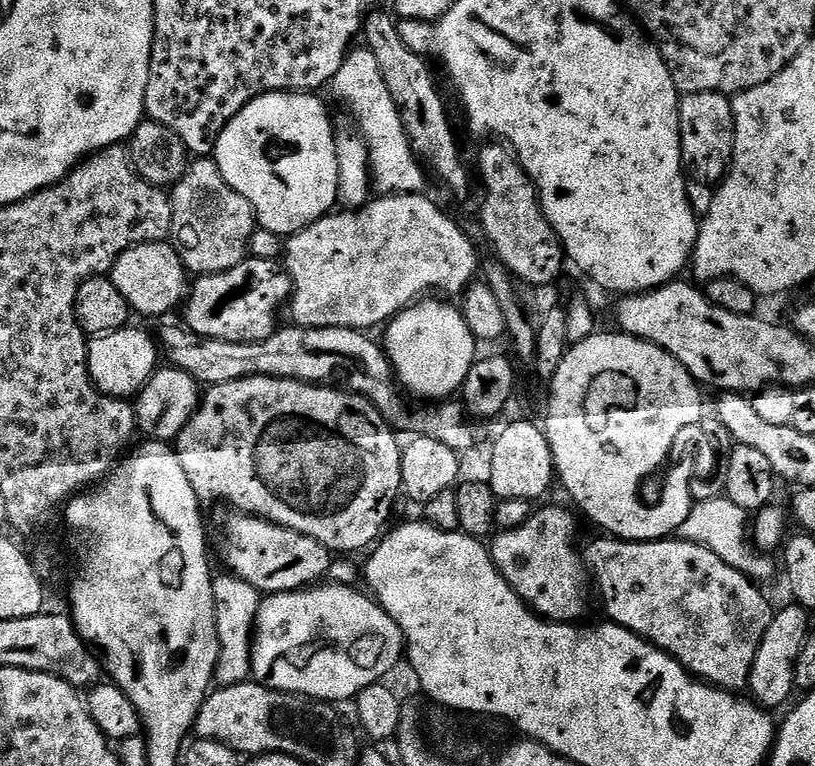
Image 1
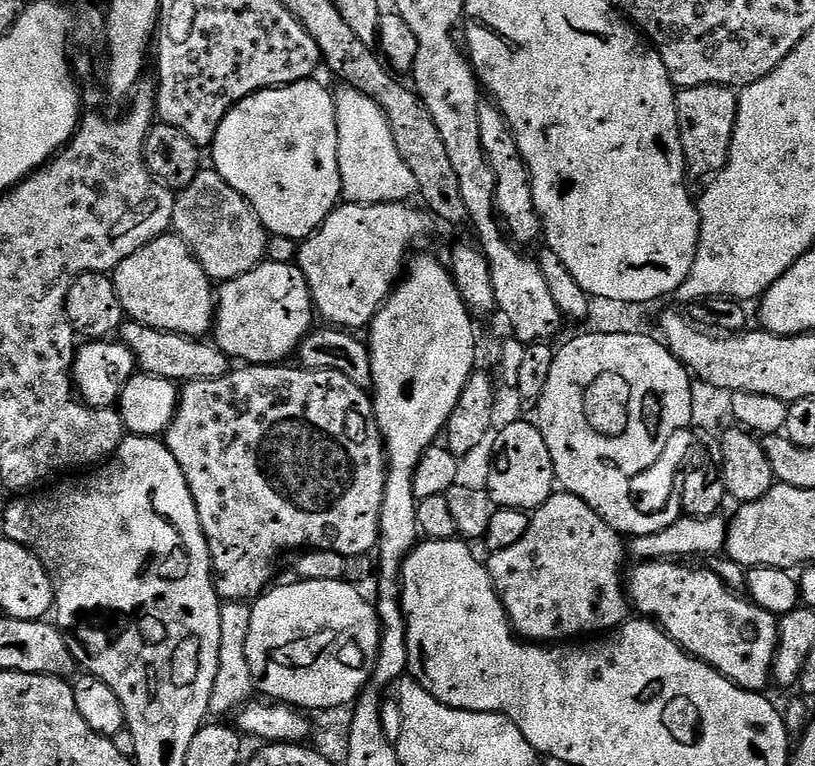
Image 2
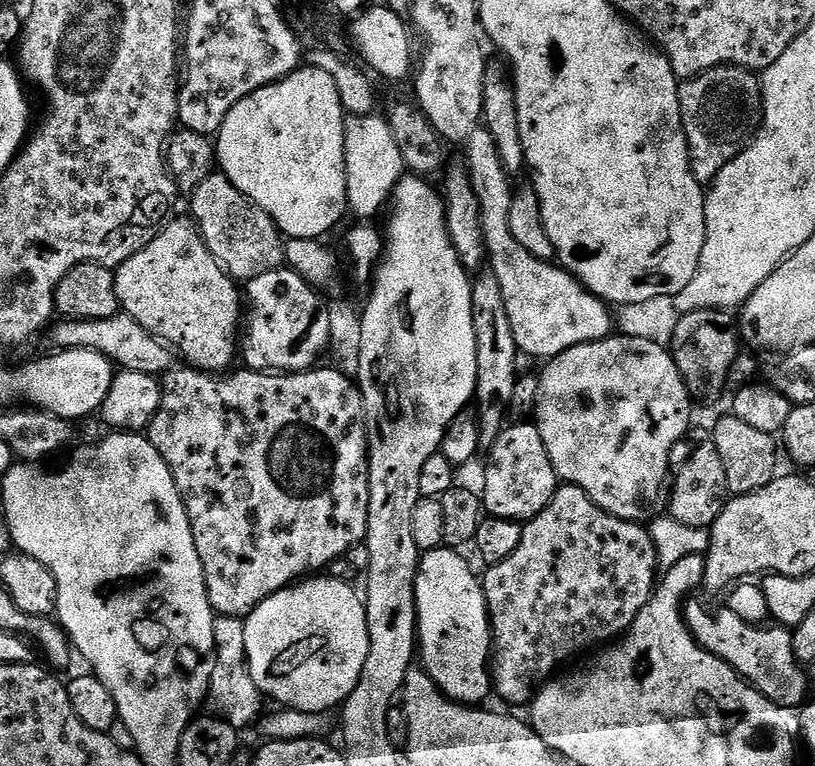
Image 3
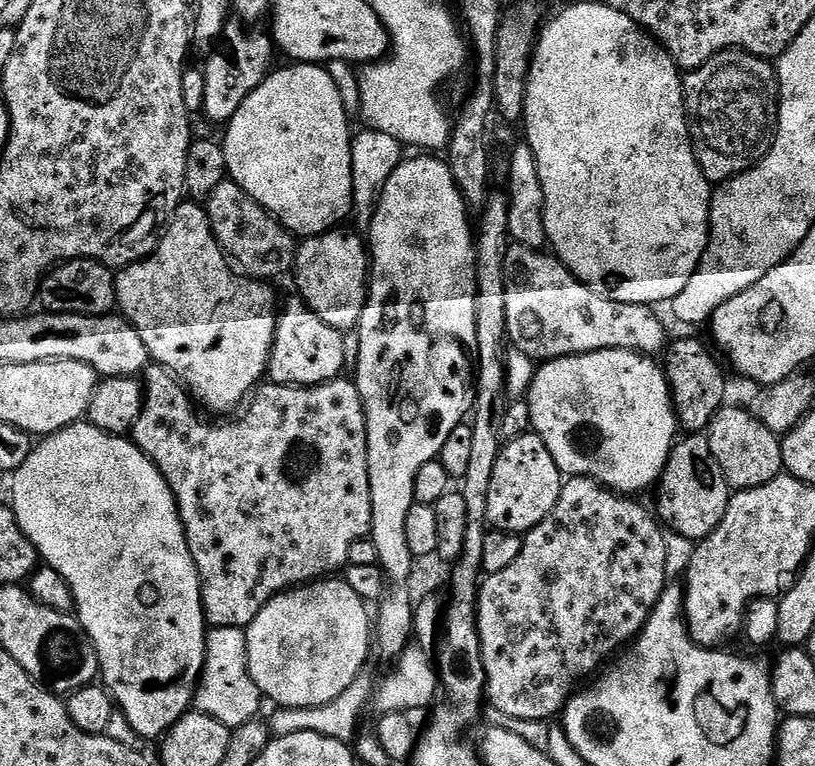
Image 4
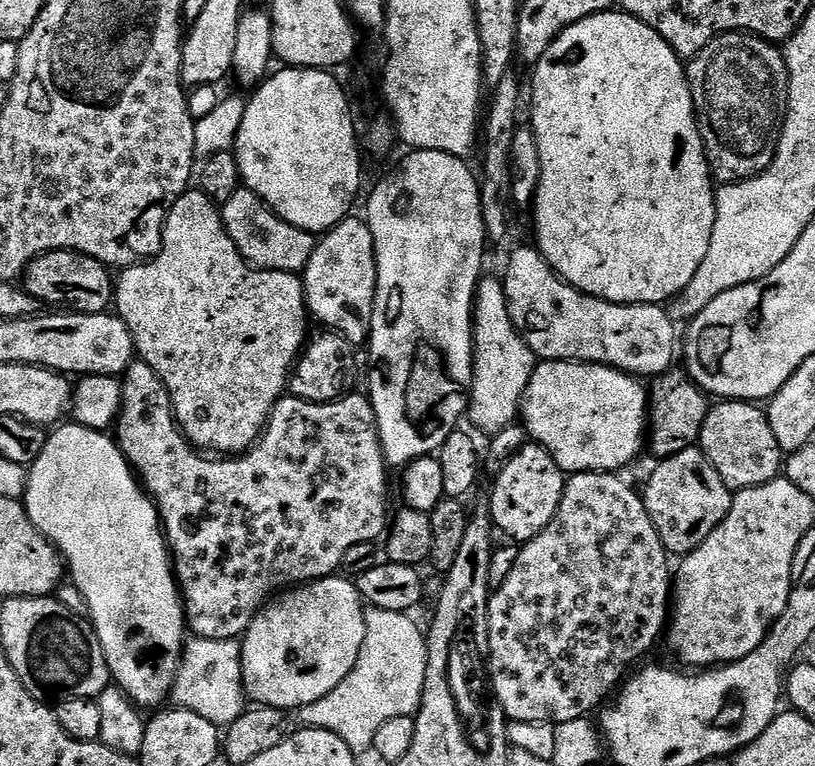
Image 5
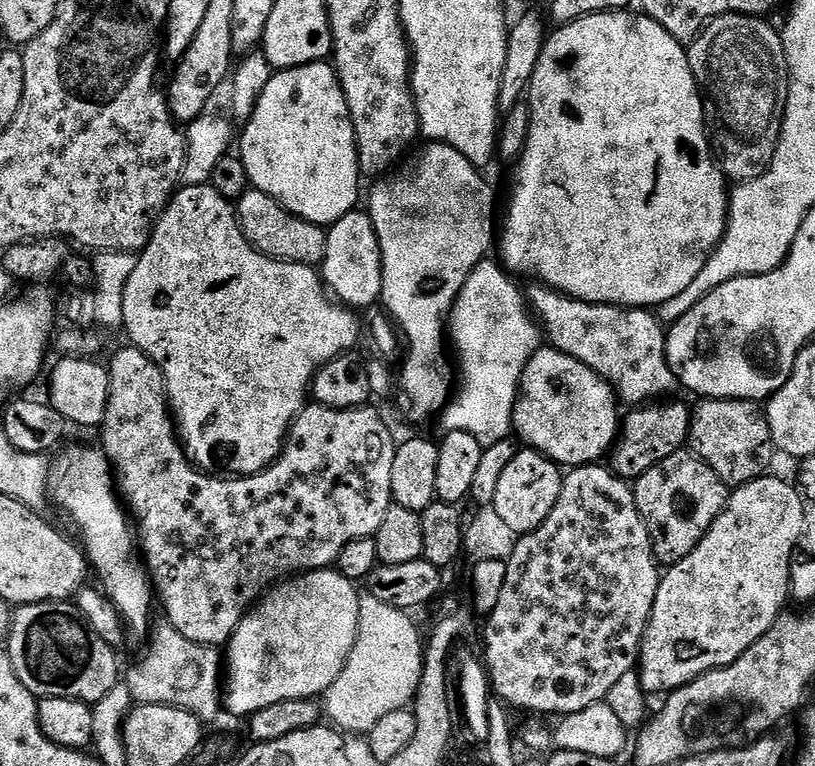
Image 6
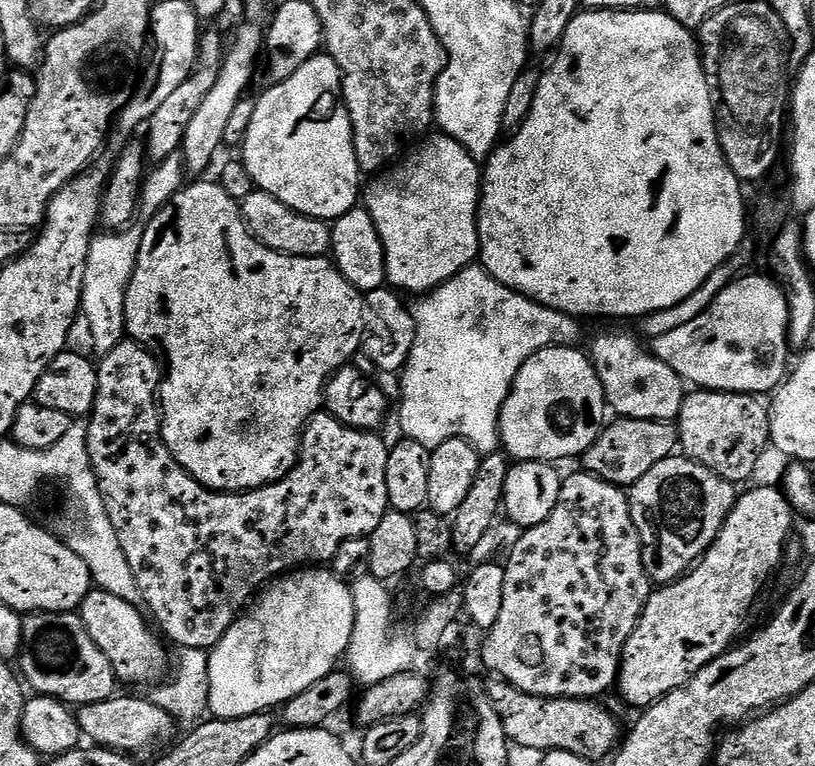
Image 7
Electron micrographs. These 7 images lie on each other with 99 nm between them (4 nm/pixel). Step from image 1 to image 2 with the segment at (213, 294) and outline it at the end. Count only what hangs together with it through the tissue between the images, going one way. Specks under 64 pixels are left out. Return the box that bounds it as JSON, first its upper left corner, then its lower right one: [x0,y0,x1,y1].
[214,259,313,366]

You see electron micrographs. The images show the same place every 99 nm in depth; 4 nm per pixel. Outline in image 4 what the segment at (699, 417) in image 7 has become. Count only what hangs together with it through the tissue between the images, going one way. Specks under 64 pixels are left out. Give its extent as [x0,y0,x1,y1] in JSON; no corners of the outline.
[706,407,784,489]

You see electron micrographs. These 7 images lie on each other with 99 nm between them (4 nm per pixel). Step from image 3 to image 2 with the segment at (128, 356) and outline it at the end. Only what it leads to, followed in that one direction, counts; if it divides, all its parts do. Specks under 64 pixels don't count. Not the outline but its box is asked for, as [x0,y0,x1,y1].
[118,320,230,386]

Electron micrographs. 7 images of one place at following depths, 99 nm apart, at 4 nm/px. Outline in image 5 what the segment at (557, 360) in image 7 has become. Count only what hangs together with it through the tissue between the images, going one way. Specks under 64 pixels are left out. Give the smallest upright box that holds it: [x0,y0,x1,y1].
[522,360,648,474]

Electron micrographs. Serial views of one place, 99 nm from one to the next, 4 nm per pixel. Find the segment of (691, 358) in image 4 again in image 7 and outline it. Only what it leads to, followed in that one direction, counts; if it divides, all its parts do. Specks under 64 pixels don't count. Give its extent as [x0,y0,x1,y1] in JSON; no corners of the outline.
[582,418,678,490]

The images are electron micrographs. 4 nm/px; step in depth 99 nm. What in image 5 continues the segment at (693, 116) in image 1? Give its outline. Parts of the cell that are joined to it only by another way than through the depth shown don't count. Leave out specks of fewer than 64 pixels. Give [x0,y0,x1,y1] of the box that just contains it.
[686,32,788,184]

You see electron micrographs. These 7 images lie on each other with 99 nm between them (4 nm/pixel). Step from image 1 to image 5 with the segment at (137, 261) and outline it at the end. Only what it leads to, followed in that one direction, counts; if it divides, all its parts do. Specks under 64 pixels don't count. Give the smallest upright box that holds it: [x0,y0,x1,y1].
[114,190,310,454]

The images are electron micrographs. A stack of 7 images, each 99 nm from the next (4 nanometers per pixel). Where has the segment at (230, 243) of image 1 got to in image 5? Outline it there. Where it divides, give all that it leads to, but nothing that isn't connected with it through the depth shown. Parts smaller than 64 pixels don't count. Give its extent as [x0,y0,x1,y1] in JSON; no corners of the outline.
[222,187,317,273]

